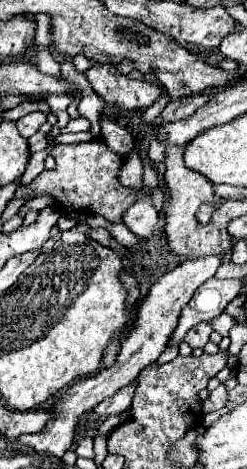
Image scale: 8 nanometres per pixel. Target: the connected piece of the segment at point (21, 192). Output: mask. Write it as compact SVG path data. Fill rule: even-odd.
M104 140L94 142L82 142L82 144L54 144L52 148L53 158L56 161L56 170L44 170L30 186L18 188L16 196L26 196L28 192L38 194L52 194L58 208L66 208L68 212L80 212L80 214L100 214L108 218L110 222L120 222L126 208L130 208L136 202L136 194L128 188L124 188L116 172L124 164L120 156L116 156Z

